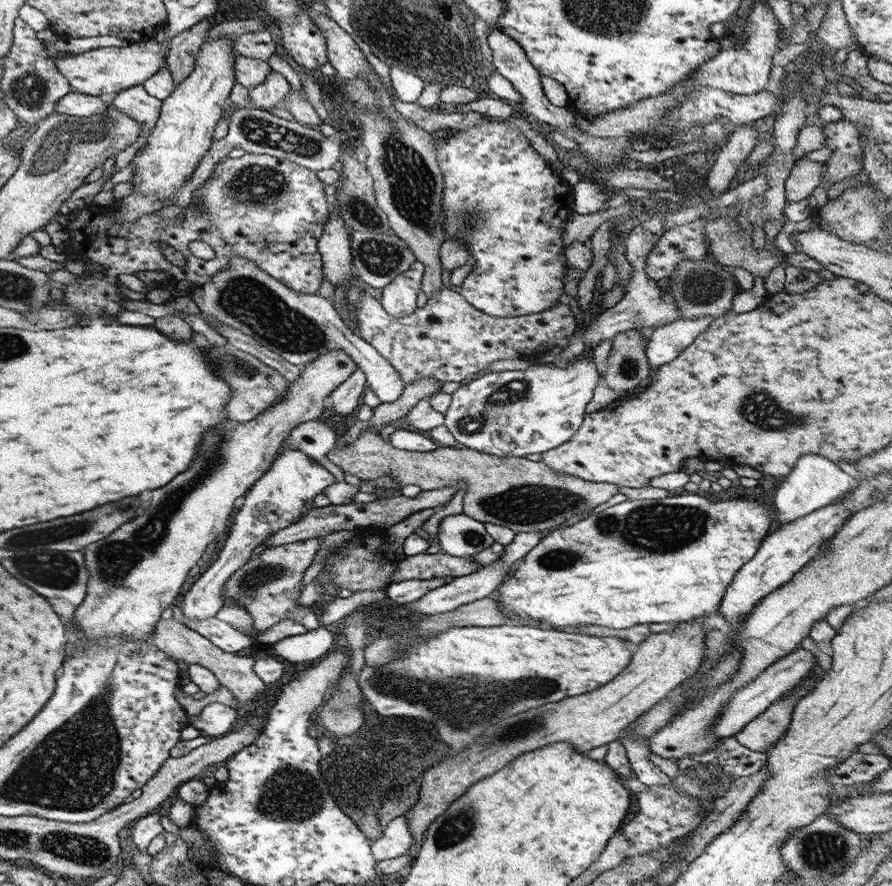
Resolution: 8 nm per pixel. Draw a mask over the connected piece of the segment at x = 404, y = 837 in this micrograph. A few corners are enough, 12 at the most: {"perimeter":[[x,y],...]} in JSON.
{"perimeter":[[404,813],[371,844],[377,861],[406,854],[414,841]]}

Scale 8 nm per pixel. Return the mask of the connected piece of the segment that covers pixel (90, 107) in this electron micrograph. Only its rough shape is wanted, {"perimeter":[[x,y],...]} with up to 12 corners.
{"perimeter":[[72,91],[56,100],[55,113],[83,117],[107,114],[98,96]]}

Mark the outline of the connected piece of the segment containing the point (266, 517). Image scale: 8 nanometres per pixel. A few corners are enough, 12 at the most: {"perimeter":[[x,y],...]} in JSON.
{"perimeter":[[282,446],[238,504],[218,559],[186,592],[188,619],[216,616],[228,578],[299,522],[334,474]]}

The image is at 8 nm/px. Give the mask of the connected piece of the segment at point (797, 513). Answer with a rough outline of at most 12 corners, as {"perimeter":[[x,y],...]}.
{"perimeter":[[804,454],[774,494],[773,530],[842,503],[858,478]]}

